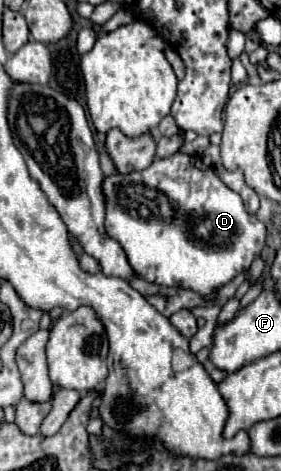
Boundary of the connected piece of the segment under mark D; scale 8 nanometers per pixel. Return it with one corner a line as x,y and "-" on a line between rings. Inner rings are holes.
177,152
169,158
155,160
143,172
113,174
105,178
103,190
107,200
105,230
123,246
131,268
141,280
209,294
249,268
255,254
265,246
265,224
245,210
241,196
229,190
199,156

